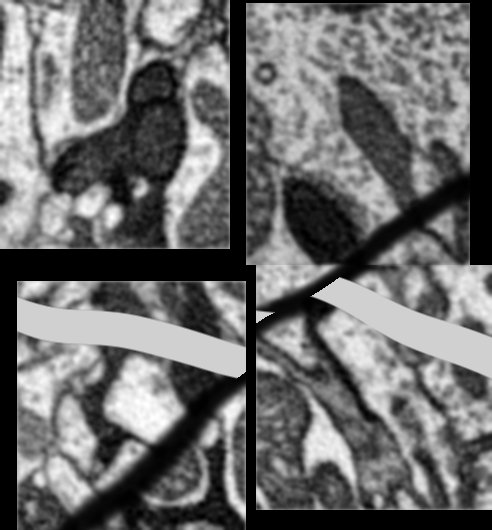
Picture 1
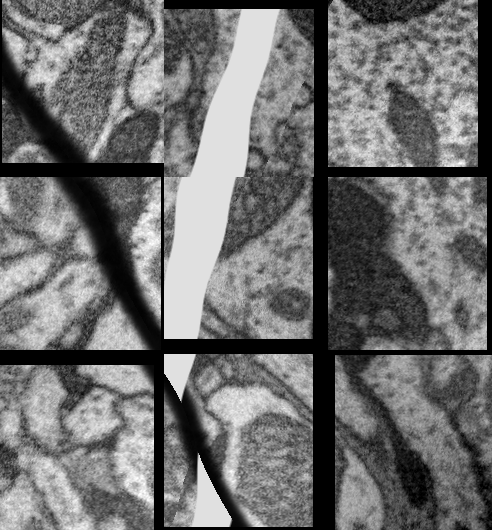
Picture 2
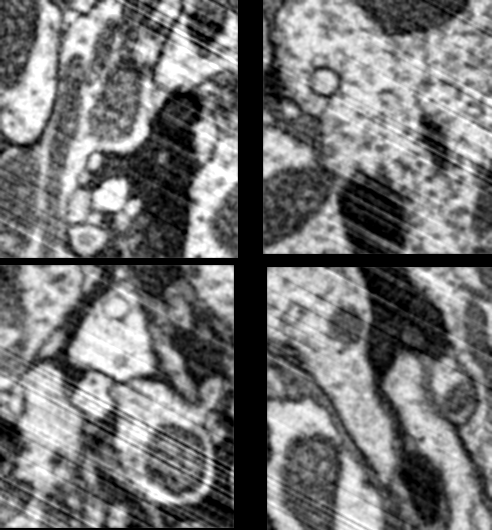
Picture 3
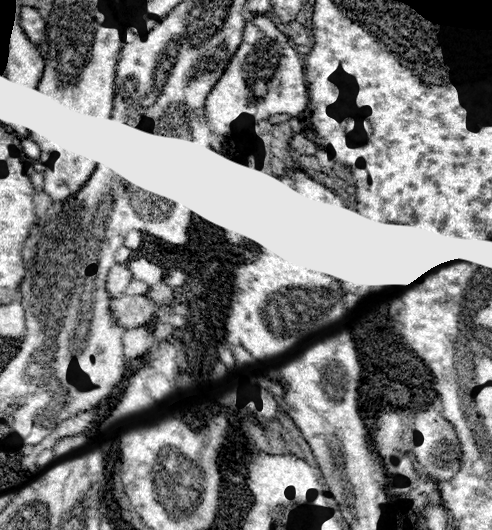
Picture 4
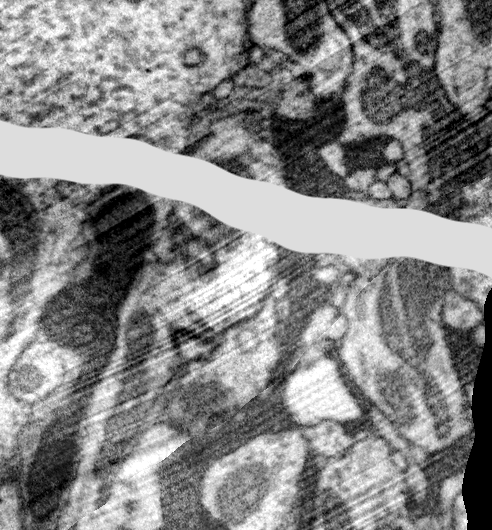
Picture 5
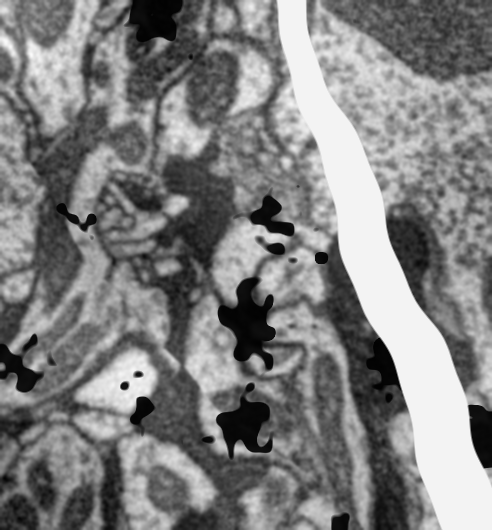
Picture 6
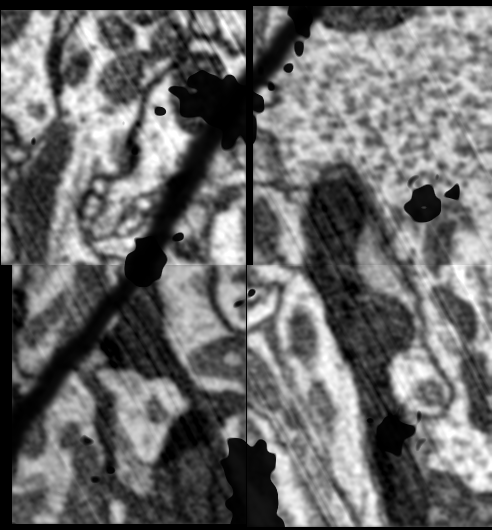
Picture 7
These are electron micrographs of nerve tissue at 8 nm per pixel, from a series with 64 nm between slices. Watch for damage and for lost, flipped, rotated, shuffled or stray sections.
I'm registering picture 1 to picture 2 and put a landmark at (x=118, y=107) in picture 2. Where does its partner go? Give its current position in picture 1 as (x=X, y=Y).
(x=130, y=64)

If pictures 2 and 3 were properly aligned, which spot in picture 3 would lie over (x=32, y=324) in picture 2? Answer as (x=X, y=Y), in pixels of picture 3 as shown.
(x=15, y=322)

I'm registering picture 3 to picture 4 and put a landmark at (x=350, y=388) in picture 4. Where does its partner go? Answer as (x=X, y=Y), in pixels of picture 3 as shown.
(x=365, y=337)

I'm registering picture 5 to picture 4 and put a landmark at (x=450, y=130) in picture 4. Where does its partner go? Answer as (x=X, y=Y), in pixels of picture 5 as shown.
(x=104, y=40)

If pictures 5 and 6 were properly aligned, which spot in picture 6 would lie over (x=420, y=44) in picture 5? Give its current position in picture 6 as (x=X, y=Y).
(x=101, y=82)

